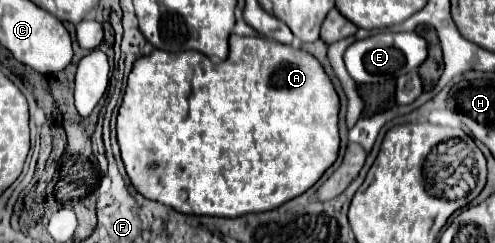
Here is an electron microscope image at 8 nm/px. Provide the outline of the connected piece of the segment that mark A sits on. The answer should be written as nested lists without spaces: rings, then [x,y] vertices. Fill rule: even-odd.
[[[230,36],[230,52],[228,58],[214,64],[208,56],[202,52],[164,52],[164,50],[152,50],[152,54],[142,56],[134,62],[132,72],[128,74],[126,92],[118,110],[116,120],[116,134],[118,134],[118,146],[122,154],[124,168],[130,176],[132,186],[148,200],[156,200],[164,206],[170,206],[182,214],[196,214],[196,216],[224,216],[224,218],[238,218],[242,214],[250,212],[266,212],[274,210],[280,204],[300,196],[306,192],[312,184],[318,182],[318,178],[334,164],[338,158],[338,110],[340,100],[338,94],[326,76],[322,64],[310,56],[308,52],[300,48],[292,48],[286,44],[278,44],[274,40],[262,38],[262,36]]]

